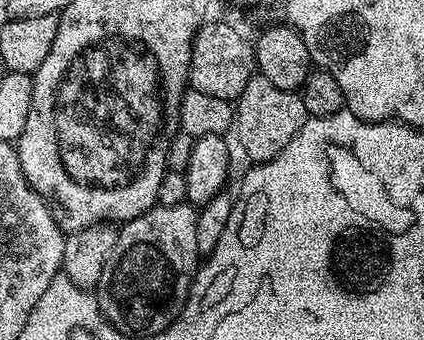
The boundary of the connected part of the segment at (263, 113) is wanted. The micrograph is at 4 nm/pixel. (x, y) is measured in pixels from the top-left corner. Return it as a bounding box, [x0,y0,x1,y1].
[234,75,308,162]

